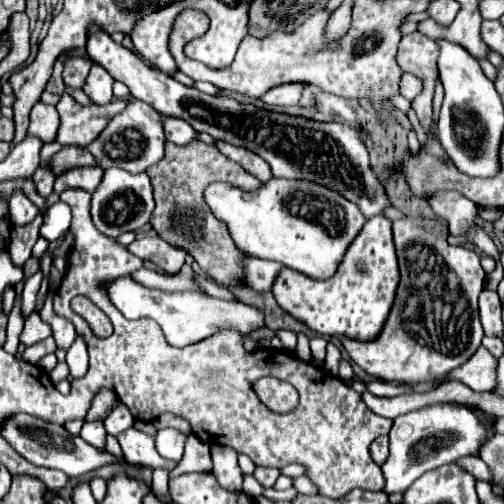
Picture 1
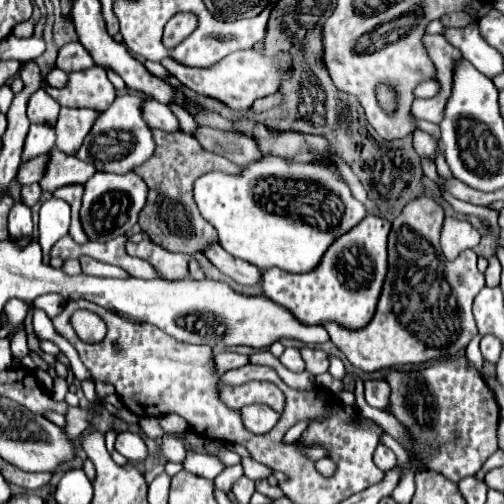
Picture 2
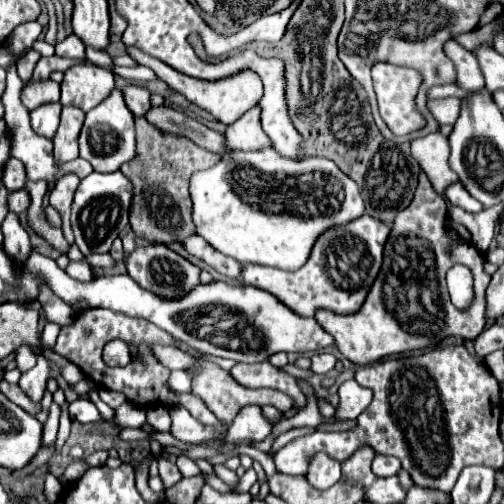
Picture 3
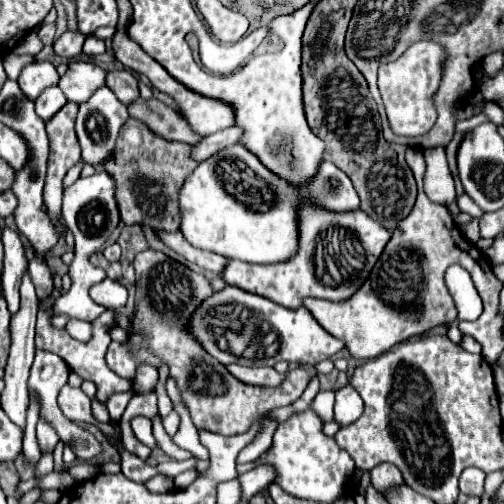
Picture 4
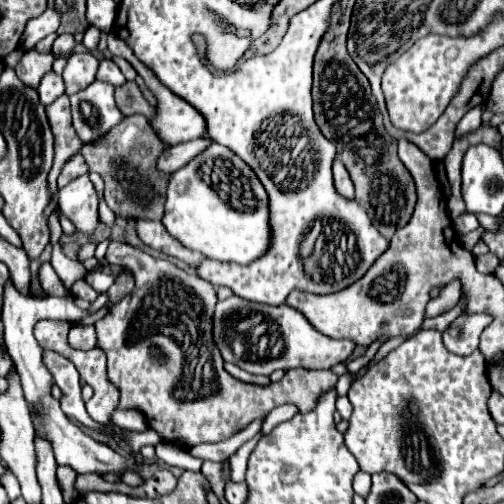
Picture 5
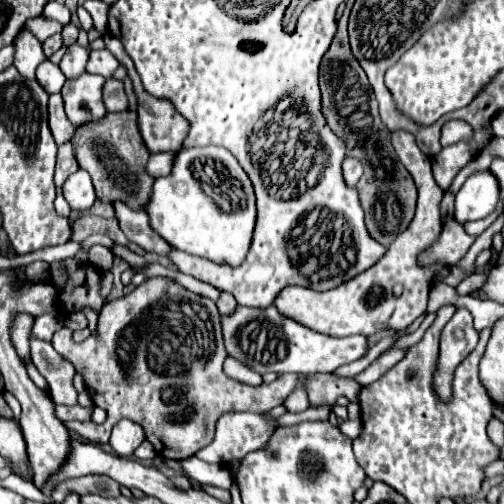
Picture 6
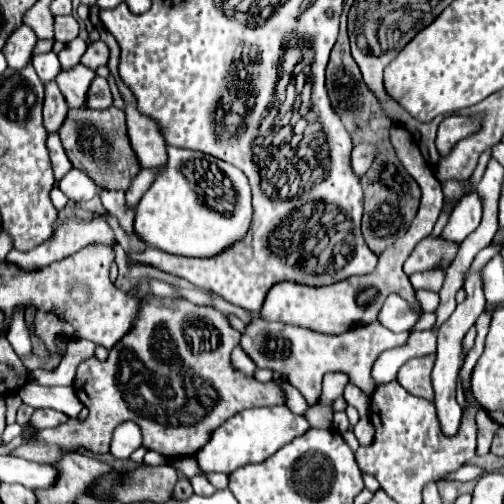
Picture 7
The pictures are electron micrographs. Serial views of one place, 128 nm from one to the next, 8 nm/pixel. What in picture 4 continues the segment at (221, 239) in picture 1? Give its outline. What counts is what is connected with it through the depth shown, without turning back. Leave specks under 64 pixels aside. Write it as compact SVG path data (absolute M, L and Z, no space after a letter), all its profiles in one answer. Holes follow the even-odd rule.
M128 118L116 140L116 152L112 152L112 160L104 160L104 170L116 180L116 202L122 216L120 220L124 224L144 224L154 230L178 230L178 188L182 188L184 178L196 166L198 162L190 158L188 144L168 142L150 132L144 122Z

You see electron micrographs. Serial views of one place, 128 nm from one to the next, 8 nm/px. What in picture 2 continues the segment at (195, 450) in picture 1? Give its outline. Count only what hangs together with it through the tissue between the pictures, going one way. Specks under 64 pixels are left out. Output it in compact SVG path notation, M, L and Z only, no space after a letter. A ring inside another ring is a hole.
M188 452L186 462L184 462L184 470L196 474L196 476L204 476L208 480L214 480L226 466L216 458L216 456L206 456L206 454L194 454Z

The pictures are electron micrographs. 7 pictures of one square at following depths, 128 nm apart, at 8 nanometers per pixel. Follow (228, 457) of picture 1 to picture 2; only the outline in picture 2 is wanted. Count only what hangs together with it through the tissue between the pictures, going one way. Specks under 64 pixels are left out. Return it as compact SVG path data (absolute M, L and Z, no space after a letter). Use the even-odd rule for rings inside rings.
M236 464L236 466L228 466L216 480L214 480L214 484L222 490L222 492L228 492L228 490L232 490L232 484L240 478L240 476L244 475L242 464Z

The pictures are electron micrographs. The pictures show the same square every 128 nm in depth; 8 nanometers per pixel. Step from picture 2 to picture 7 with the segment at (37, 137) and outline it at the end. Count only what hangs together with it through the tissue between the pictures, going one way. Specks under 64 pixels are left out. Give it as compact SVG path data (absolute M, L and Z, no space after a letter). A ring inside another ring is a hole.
M46 52L46 54L38 54L32 58L32 64L36 68L36 74L40 76L42 82L54 80L60 72L60 62L58 56L54 52Z

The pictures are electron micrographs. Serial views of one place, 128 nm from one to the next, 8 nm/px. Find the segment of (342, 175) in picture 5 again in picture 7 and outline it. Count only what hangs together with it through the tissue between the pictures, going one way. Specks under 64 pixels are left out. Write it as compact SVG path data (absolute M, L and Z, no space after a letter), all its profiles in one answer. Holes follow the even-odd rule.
M358 144L352 150L352 168L358 176L364 176L366 170L372 166L376 158L376 146L374 144Z

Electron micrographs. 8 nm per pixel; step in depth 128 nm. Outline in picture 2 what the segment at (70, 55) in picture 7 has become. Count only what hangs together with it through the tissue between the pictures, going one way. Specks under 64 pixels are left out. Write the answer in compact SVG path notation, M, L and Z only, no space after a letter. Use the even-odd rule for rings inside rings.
M100 66L86 68L84 72L68 74L68 82L64 88L46 86L48 94L54 96L60 106L70 108L90 108L104 110L116 98L116 90L106 76L106 70Z

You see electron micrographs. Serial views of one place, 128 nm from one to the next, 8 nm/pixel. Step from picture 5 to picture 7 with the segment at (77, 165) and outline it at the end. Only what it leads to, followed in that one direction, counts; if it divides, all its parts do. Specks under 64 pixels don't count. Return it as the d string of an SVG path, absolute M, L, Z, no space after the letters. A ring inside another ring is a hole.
M50 132L48 134L48 152L50 152L50 160L52 160L52 168L54 168L54 176L56 180L60 180L64 176L64 172L68 172L72 168L62 144L60 144L60 138L58 134Z

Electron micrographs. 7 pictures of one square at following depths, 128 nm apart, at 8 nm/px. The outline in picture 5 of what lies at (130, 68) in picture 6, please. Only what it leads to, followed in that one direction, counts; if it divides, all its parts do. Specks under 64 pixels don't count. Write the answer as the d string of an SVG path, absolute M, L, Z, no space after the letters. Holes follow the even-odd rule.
M108 34L108 50L110 50L110 54L114 54L114 56L126 58L126 60L134 66L134 70L144 78L148 90L156 96L156 100L158 100L158 104L156 104L156 116L150 120L150 124L152 124L154 132L160 136L160 140L162 140L166 146L174 146L174 144L180 144L180 142L188 142L188 140L200 138L200 136L206 132L206 122L204 122L202 114L196 112L196 108L192 108L188 102L184 102L184 100L180 100L176 94L172 94L166 86L162 86L162 84L158 82L158 78L152 74L152 70L148 70L148 68L132 54L132 50L124 44L124 40L120 40L120 38L114 36L114 34Z

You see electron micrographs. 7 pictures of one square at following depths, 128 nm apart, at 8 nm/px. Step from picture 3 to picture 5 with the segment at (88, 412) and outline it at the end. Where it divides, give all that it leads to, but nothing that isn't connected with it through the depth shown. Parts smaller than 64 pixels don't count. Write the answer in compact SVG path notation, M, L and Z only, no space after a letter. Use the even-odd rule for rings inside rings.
M115 410L112 414L111 421L115 426L125 428L135 432L144 432L146 420L140 412L136 410ZM160 442L156 446L156 456L160 460L164 460L166 464L170 464L170 466L178 466L182 470L192 470L192 472L198 472L200 464L202 464L202 460L192 458L186 450L180 450L178 446L166 444L166 442Z

